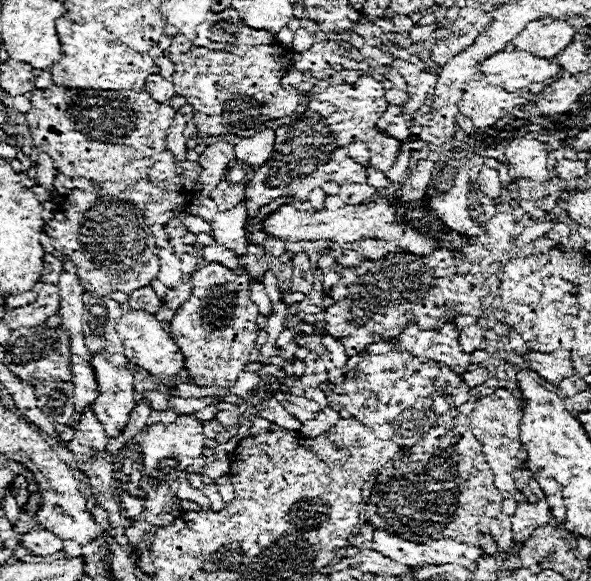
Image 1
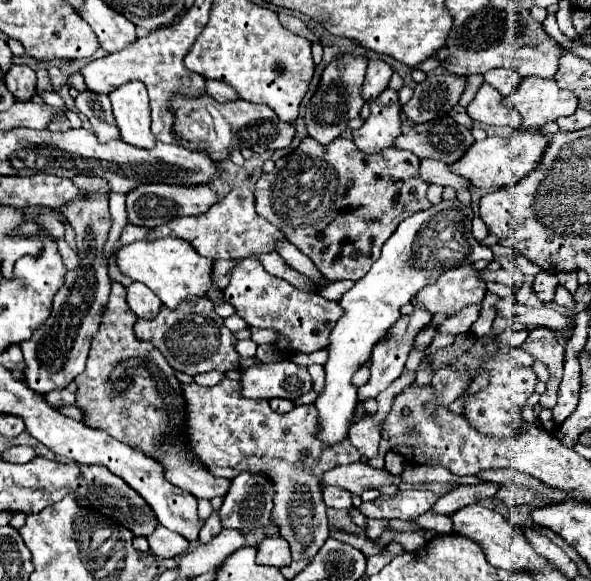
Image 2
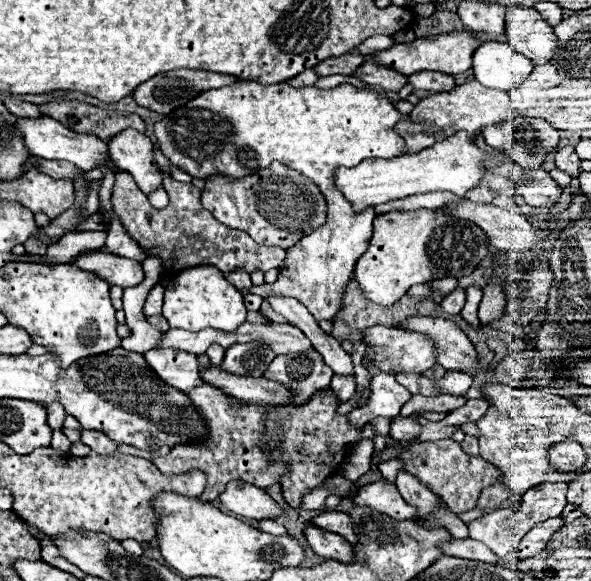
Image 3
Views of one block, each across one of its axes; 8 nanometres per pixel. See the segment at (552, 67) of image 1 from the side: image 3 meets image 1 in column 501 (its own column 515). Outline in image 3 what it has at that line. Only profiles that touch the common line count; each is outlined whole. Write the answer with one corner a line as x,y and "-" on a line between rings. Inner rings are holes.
488,40
474,50
474,78
492,90
508,90
520,86
532,74
532,62
516,52
508,42

